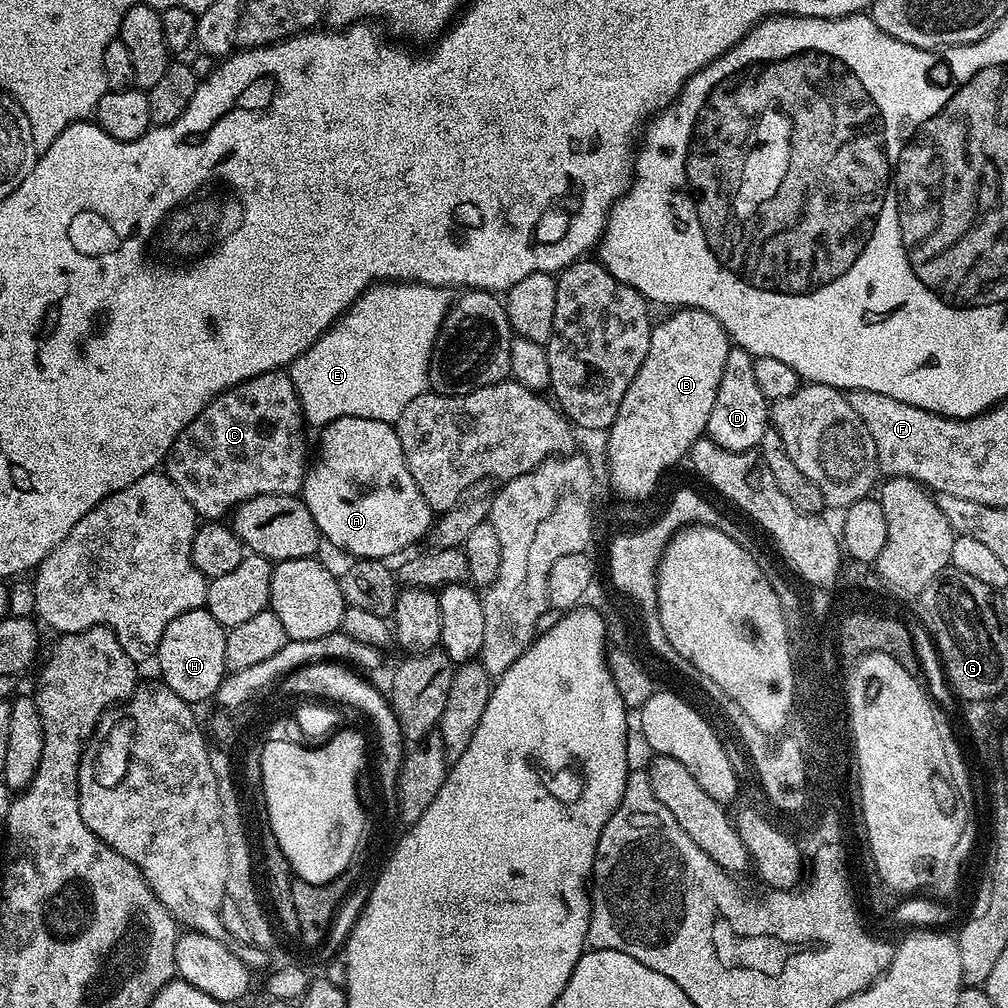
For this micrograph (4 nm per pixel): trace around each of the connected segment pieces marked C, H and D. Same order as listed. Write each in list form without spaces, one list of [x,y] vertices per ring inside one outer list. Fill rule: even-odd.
[[[287,371],[258,374],[218,393],[204,407],[202,414],[198,414],[198,418],[194,418],[194,422],[190,422],[182,434],[178,434],[162,468],[174,486],[186,494],[186,502],[190,502],[197,517],[216,522],[255,496],[294,496],[303,489],[306,475],[304,428],[306,421],[300,410],[300,399]]]
[[[207,607],[198,610],[186,610],[186,614],[178,614],[170,626],[162,634],[162,642],[156,647],[155,663],[160,663],[160,676],[164,687],[174,690],[178,698],[185,700],[188,696],[201,696],[205,702],[215,697],[218,686],[224,681],[228,663],[226,662],[226,638],[228,633],[214,618],[214,614],[208,612]]]
[[[729,347],[726,370],[718,384],[718,395],[710,409],[707,439],[718,446],[735,452],[751,452],[759,449],[762,438],[770,431],[770,402],[758,387],[754,378],[754,357],[744,348]]]

